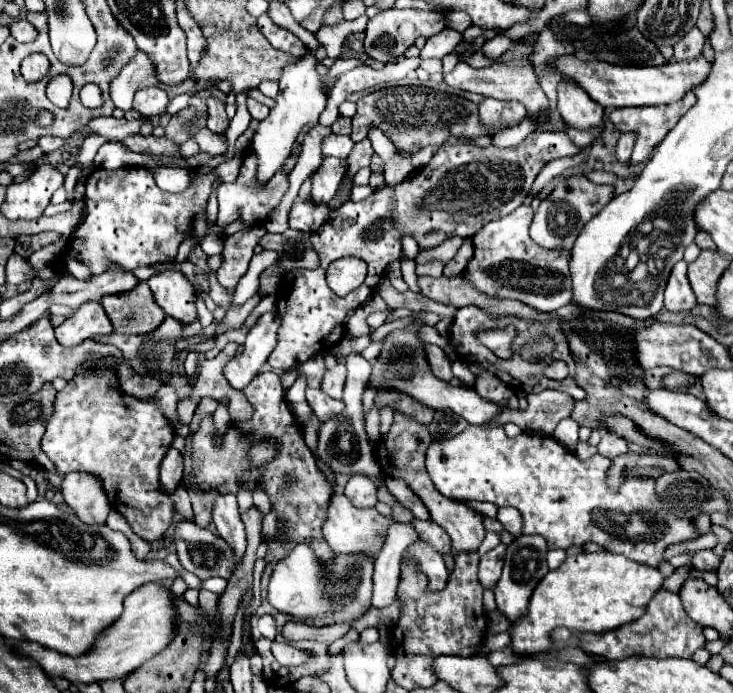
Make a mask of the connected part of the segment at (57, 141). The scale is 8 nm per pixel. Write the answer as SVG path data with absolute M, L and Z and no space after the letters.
M46 135L46 137L40 137L38 139L38 147L44 151L44 153L50 153L50 151L56 151L64 145L64 139L60 137L52 137L52 135Z

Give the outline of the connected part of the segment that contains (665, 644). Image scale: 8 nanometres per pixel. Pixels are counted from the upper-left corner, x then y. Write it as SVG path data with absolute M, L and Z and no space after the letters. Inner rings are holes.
M658 589L656 595L646 605L646 611L640 619L630 621L626 625L620 625L612 631L604 633L588 633L588 635L570 635L570 631L556 629L552 633L552 639L556 639L556 649L574 645L582 651L606 659L624 659L630 655L648 655L648 657L684 657L690 659L698 649L706 645L704 627L692 619L688 619L678 593Z

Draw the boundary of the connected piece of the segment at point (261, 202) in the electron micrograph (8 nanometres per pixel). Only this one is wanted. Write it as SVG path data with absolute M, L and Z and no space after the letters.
M252 151L246 153L246 157L242 161L242 169L240 169L238 179L234 183L222 183L220 185L220 189L218 189L218 205L220 205L220 209L218 209L218 219L216 219L216 225L220 229L226 229L236 219L242 219L244 227L248 227L248 229L254 227L256 223L266 221L266 217L274 211L274 207L282 201L284 193L288 191L288 185L290 185L288 177L290 177L290 173L284 167L270 179L270 183L268 183L270 189L258 189L256 187L256 191L252 191L250 187L256 185L256 163L258 163L256 155Z

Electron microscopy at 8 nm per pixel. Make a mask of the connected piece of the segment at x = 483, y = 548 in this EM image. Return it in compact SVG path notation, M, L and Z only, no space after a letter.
M488 531L486 533L486 537L484 537L484 541L482 541L482 545L478 547L478 553L480 555L484 555L486 551L490 551L492 547L496 547L500 543L500 533L494 533L494 531Z

